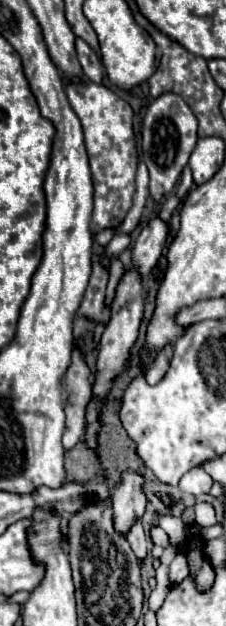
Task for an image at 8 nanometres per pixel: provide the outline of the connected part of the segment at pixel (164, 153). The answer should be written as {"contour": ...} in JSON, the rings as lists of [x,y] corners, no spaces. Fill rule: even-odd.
{"contour":[[[163,93],[147,109],[147,115],[143,119],[143,131],[141,131],[141,155],[149,169],[149,191],[153,201],[157,203],[163,195],[171,193],[179,181],[179,175],[183,167],[189,161],[189,155],[193,153],[197,145],[197,119],[189,105],[175,93]]]}

